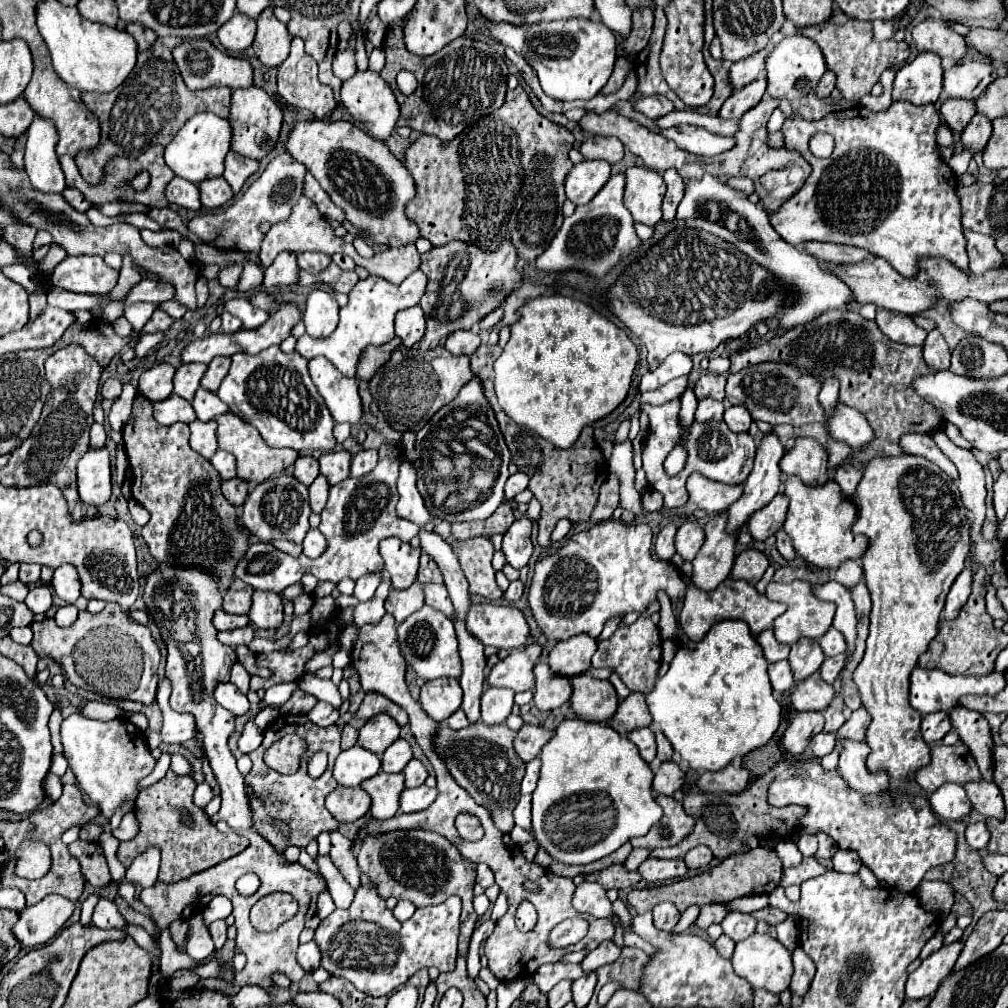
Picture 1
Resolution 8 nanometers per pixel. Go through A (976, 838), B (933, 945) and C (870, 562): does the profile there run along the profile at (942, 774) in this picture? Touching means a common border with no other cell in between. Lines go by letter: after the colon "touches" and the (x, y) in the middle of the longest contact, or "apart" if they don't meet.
A: apart
B: apart
C: touches (926, 764)

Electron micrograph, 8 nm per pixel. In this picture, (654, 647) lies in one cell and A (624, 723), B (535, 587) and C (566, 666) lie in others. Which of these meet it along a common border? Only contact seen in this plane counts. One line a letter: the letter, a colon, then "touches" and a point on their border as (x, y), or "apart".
A: touches (638, 691)
B: touches (648, 606)
C: touches (593, 654)

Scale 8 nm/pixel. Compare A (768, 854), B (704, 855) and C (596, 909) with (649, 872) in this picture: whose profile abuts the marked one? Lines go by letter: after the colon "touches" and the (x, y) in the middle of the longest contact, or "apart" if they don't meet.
A: touches (670, 881)
B: touches (685, 863)
C: apart

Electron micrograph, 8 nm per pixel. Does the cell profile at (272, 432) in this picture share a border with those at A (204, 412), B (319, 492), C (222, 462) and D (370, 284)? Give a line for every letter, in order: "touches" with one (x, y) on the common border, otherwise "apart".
A: touches (222, 401)
B: apart
C: apart
D: touches (302, 356)

